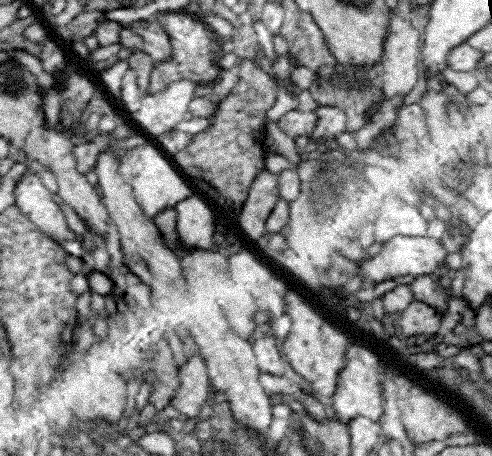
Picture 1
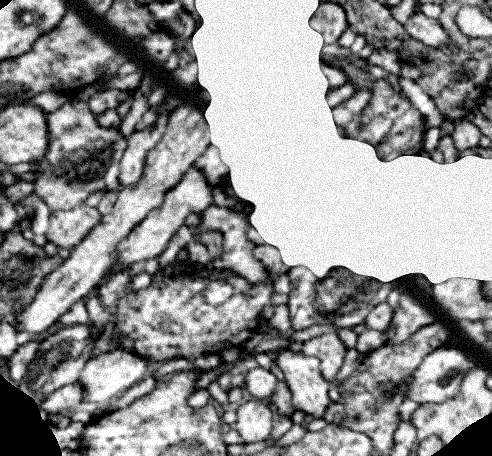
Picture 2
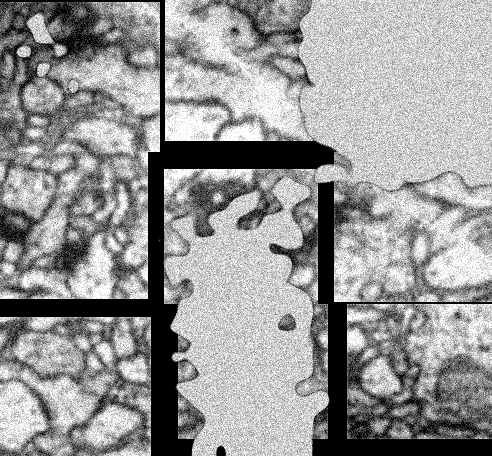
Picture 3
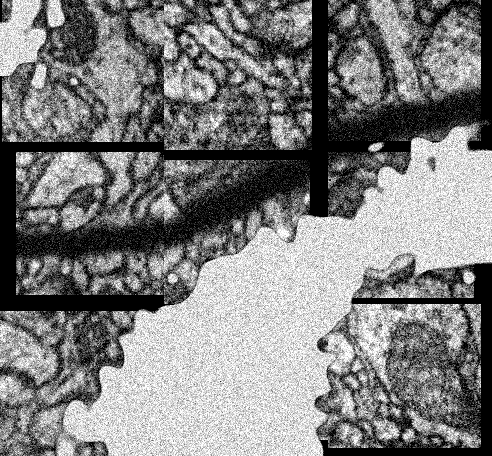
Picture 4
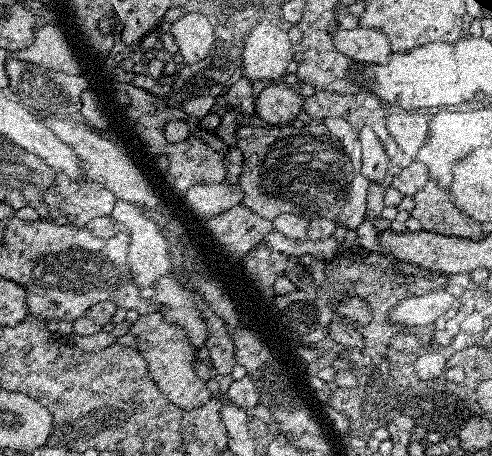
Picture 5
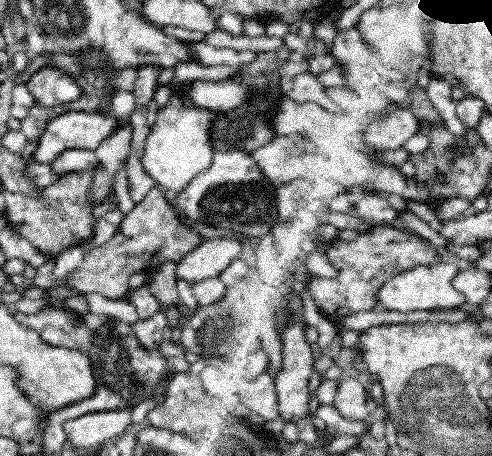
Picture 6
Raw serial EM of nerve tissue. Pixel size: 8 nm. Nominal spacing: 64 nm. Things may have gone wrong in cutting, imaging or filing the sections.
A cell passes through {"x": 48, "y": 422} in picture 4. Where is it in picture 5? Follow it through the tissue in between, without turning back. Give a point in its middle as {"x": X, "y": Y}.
{"x": 410, "y": 130}

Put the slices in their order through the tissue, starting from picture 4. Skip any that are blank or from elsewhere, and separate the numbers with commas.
4, 6, 1, 2, 3, 5

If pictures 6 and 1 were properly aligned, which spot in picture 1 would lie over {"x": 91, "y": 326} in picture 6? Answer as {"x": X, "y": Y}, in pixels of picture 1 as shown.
{"x": 303, "y": 65}

